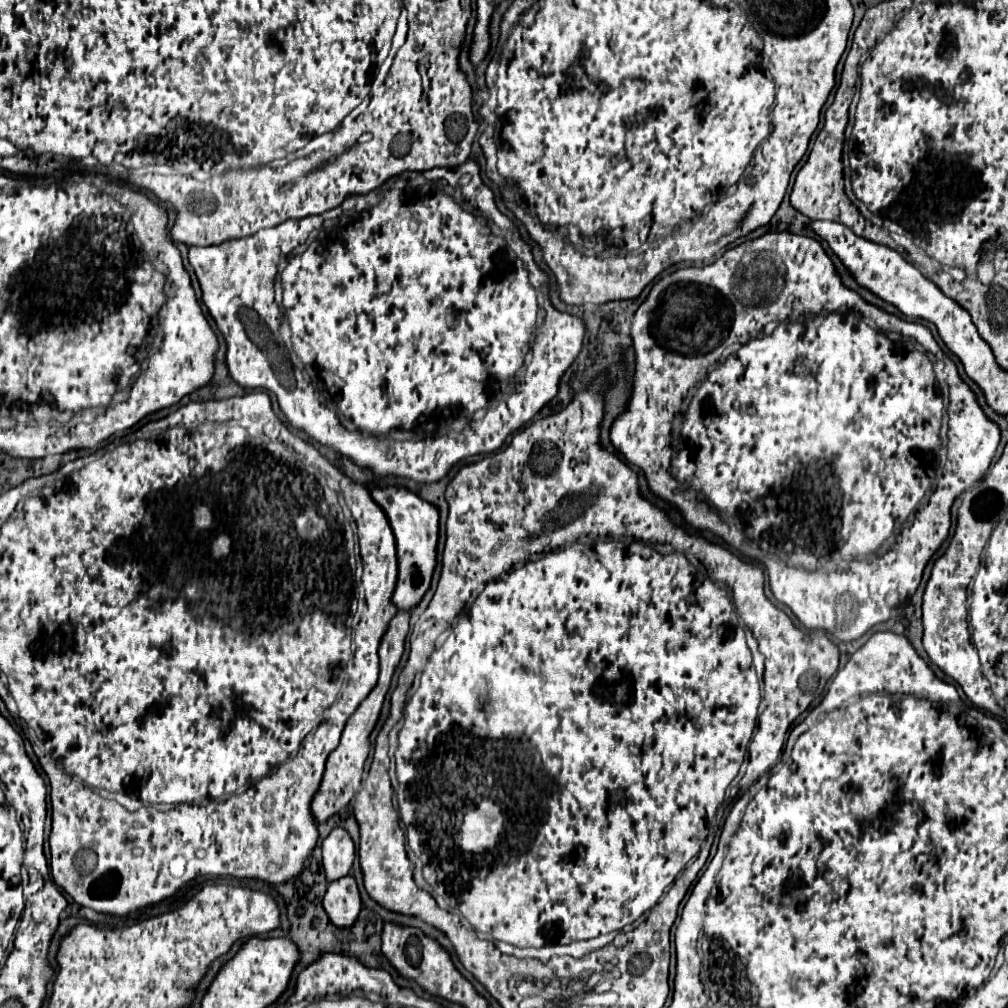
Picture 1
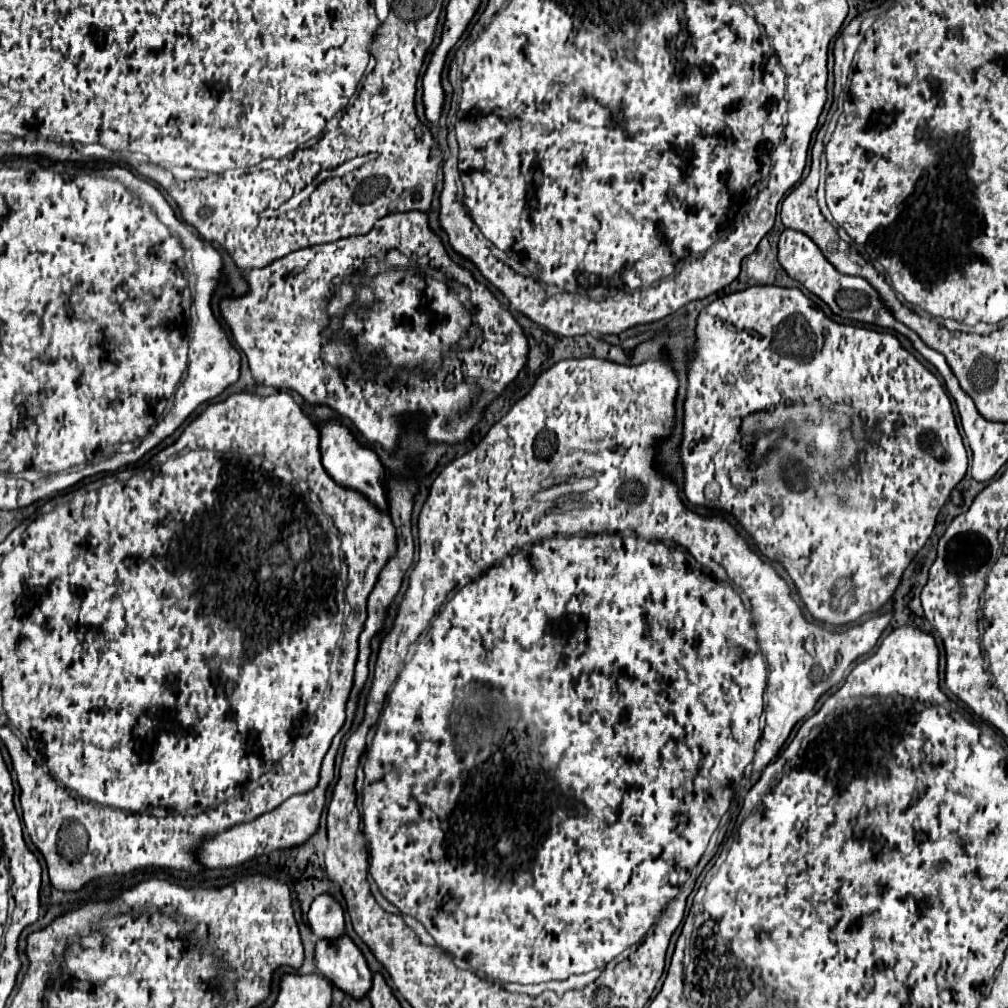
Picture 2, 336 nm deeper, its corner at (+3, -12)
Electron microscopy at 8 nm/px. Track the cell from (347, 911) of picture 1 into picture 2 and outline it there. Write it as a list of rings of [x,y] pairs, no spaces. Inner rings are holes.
[[[341,934],[335,940],[319,940],[315,946],[315,962],[319,974],[349,996],[361,998],[369,992],[371,970],[349,934]]]

